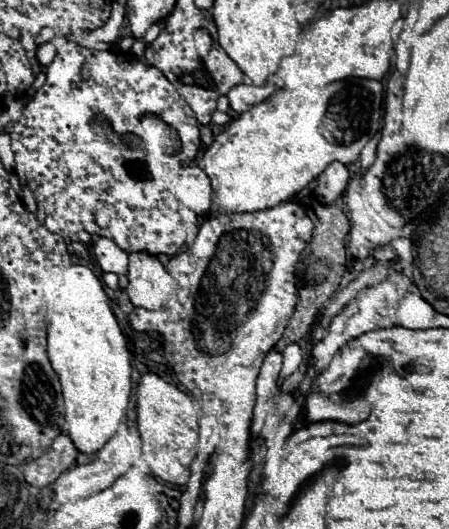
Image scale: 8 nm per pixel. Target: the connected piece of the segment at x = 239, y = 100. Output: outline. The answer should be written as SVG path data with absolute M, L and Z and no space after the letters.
M271 78L269 84L265 86L247 86L247 84L239 84L235 86L227 98L229 98L229 104L231 104L231 110L241 114L245 110L249 110L253 104L257 102L263 102L263 100L269 100L269 96L273 96L273 92L279 88L279 82L277 78Z

